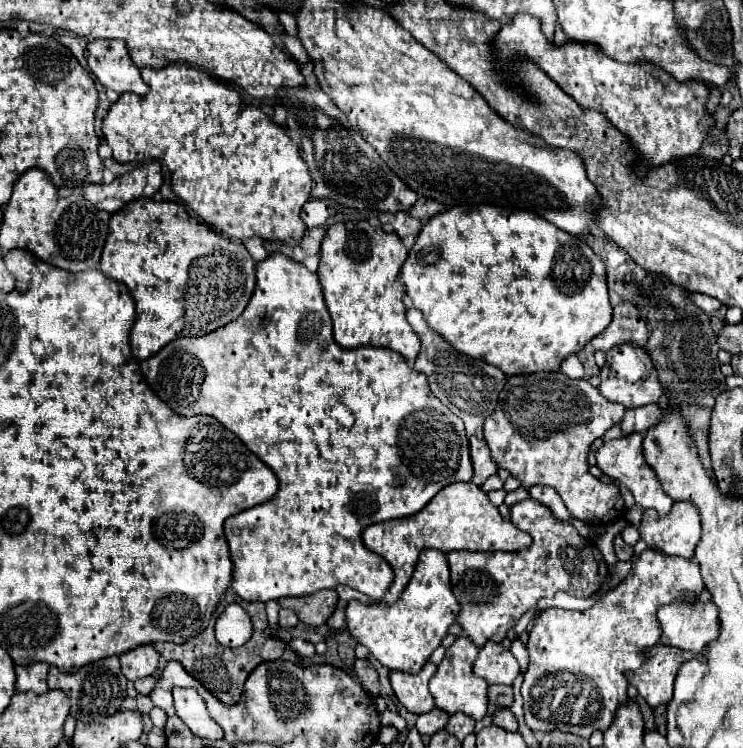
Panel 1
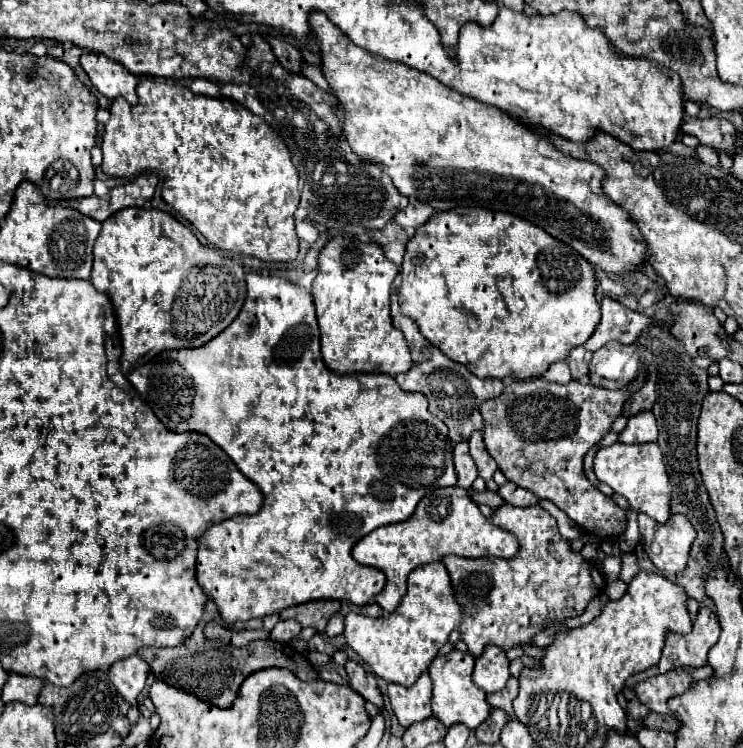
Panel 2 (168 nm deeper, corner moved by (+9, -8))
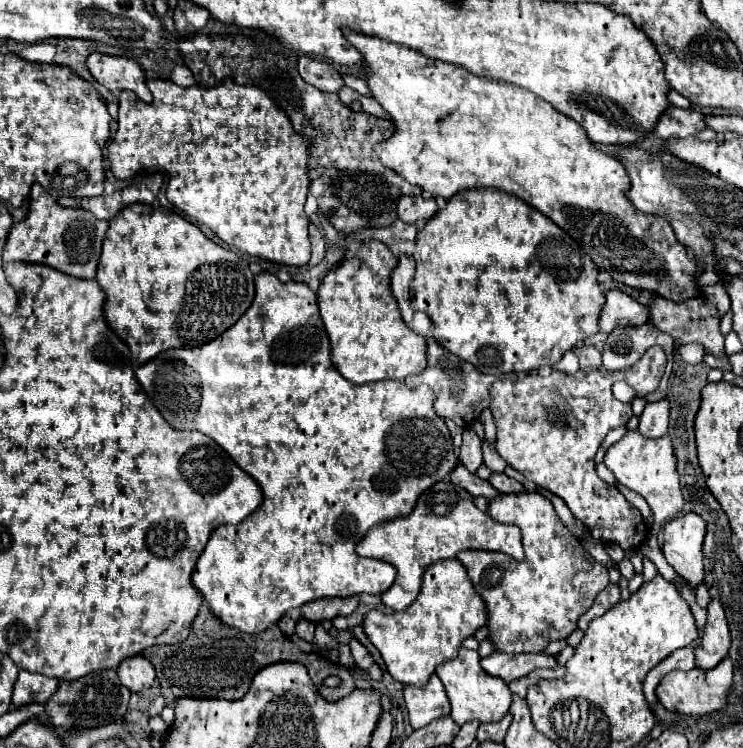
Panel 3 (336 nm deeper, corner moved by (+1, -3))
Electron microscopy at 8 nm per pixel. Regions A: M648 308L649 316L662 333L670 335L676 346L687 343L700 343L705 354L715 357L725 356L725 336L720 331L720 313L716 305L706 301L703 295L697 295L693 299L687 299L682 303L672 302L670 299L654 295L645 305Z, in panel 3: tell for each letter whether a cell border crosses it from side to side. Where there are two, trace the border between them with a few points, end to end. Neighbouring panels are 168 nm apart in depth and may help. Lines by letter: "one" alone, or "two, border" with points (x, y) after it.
A: one

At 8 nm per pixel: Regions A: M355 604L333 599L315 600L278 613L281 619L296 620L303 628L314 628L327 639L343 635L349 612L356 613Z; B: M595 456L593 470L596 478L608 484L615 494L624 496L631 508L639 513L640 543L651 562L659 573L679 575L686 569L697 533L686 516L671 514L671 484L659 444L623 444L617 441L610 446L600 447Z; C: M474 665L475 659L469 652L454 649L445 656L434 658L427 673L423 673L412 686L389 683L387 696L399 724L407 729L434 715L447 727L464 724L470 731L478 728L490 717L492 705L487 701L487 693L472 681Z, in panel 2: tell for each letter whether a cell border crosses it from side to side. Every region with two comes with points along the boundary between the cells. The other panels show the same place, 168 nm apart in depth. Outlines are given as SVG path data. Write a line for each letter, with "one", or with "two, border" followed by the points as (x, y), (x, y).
A: two, border (341, 601), (339, 610), (327, 621), (323, 633)
B: two, border (639, 513), (646, 513), (659, 523), (664, 523), (671, 514)
C: two, border (427, 673), (432, 682), (430, 705), (433, 714)

